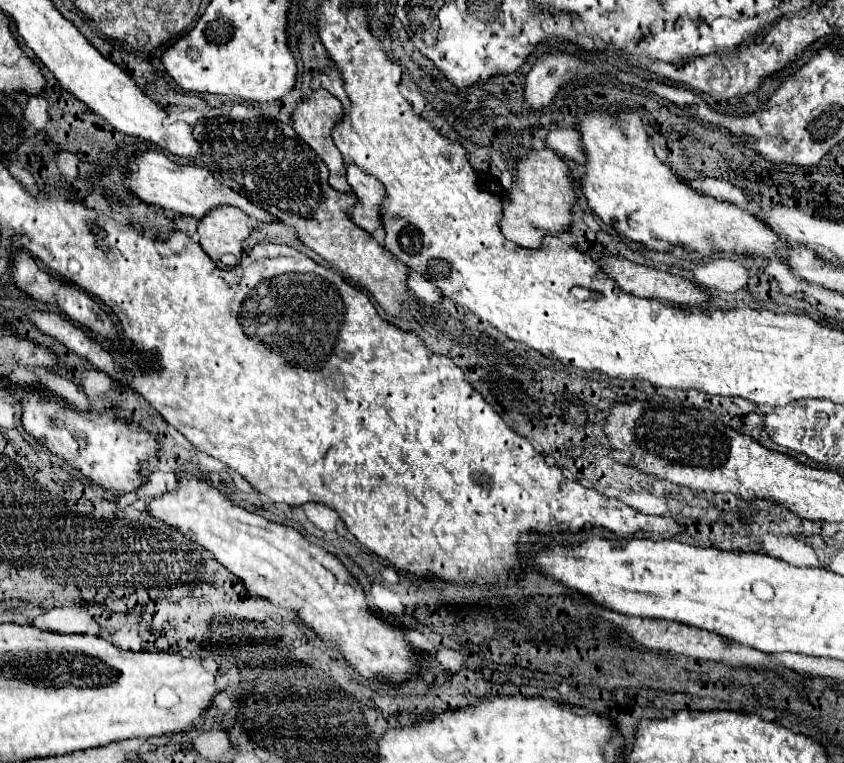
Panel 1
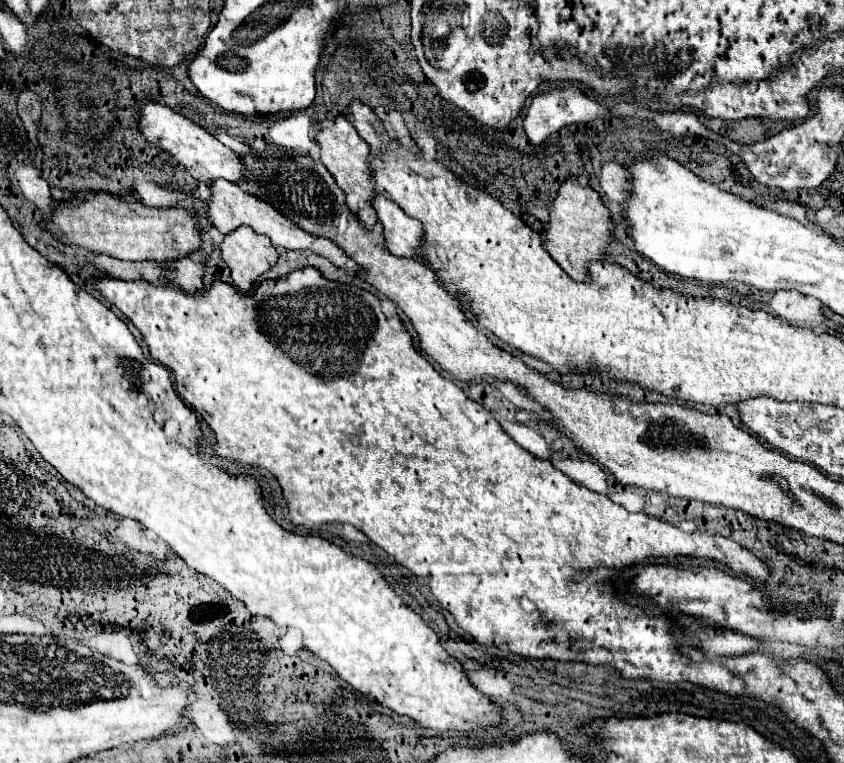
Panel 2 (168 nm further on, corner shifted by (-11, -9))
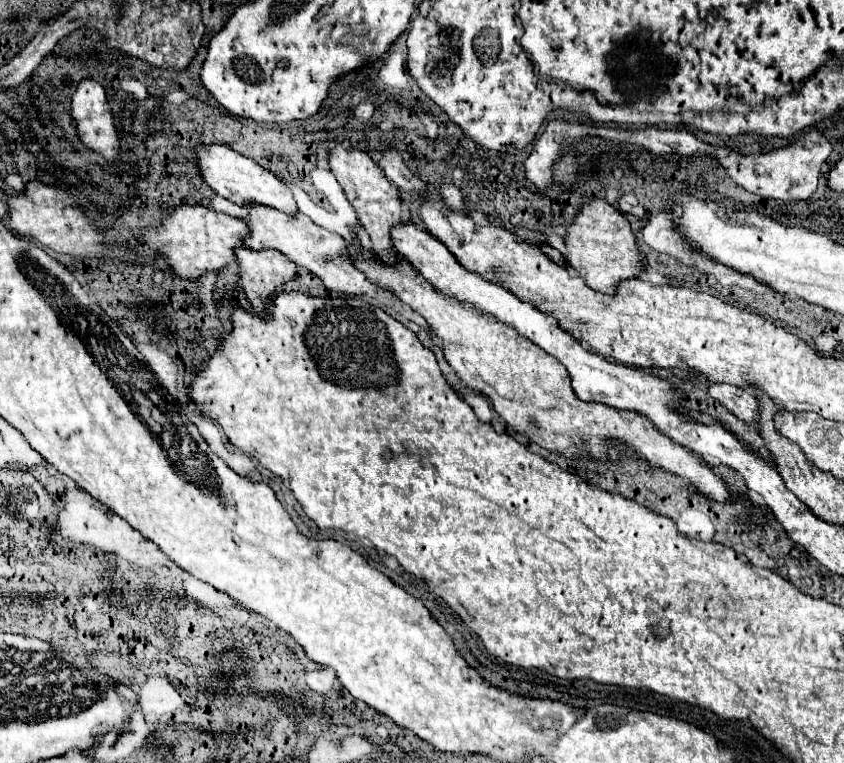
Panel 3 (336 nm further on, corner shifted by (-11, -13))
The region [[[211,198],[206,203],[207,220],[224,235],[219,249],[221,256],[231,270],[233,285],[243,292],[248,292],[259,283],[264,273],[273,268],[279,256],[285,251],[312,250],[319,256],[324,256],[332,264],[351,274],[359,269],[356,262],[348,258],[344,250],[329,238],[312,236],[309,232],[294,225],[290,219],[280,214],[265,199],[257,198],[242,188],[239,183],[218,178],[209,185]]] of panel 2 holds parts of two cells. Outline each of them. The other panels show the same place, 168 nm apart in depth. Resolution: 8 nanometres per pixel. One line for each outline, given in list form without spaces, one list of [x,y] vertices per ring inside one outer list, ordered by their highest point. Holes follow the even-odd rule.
[[[218,178],[211,182],[209,189],[211,198],[206,203],[206,208],[208,208],[208,212],[206,212],[207,220],[221,234],[228,234],[239,226],[250,226],[257,234],[263,234],[270,238],[272,245],[281,253],[285,251],[312,250],[315,254],[324,256],[332,264],[346,270],[346,272],[351,274],[357,273],[359,267],[356,265],[356,262],[348,258],[344,250],[339,248],[336,243],[329,240],[329,238],[312,236],[309,232],[295,226],[294,222],[280,214],[278,210],[274,209],[274,206],[271,206],[269,202],[265,202],[265,199],[257,198],[240,188],[239,183],[234,183],[225,178]]]
[[[239,226],[225,234],[219,249],[231,270],[233,285],[242,293],[251,291],[281,255],[270,238],[257,234],[250,226]]]

